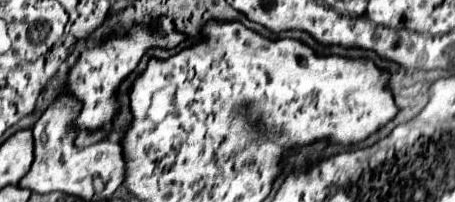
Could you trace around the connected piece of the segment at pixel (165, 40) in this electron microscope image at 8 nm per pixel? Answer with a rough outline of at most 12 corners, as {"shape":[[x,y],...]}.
{"shape":[[134,28],[80,56],[66,88],[84,102],[76,124],[100,128],[118,110],[116,88],[152,46],[184,40]]}

